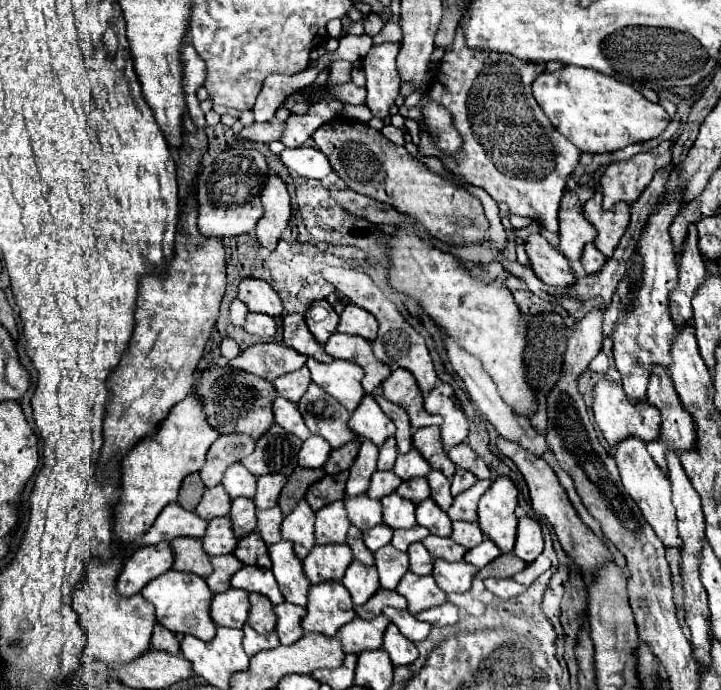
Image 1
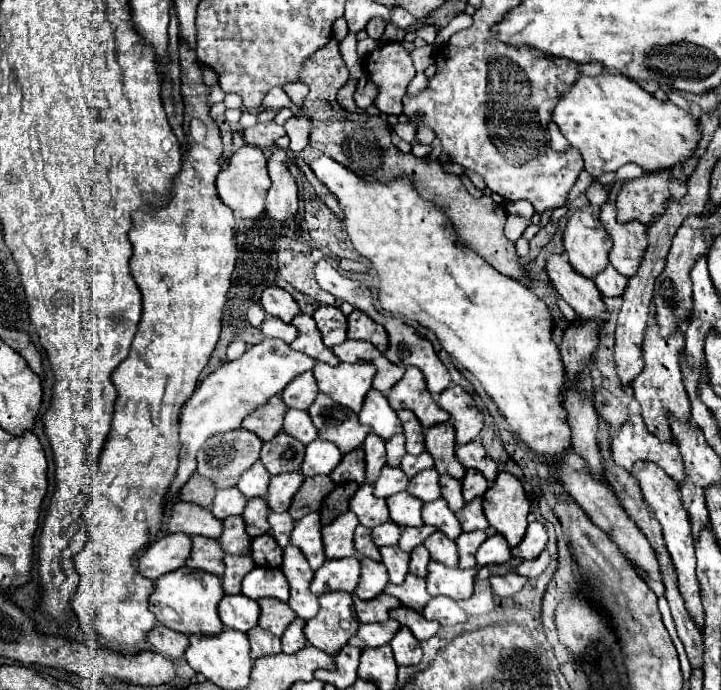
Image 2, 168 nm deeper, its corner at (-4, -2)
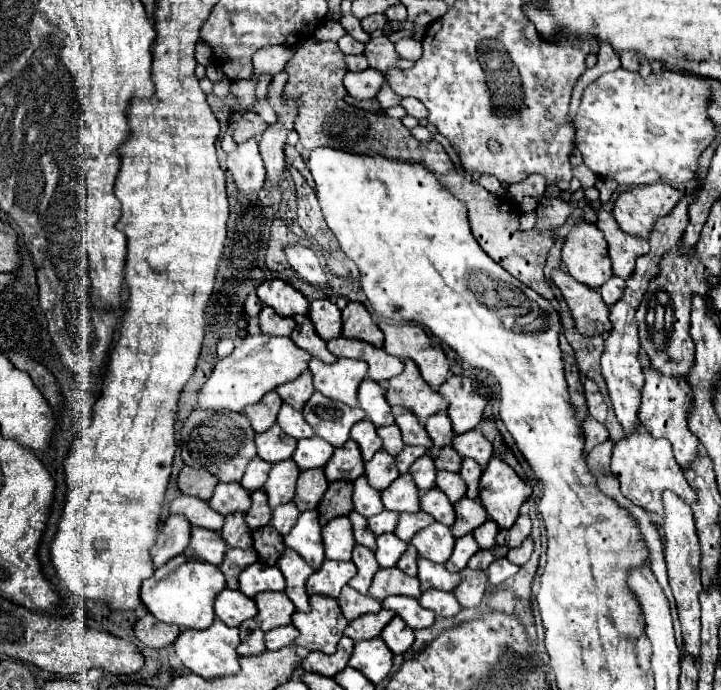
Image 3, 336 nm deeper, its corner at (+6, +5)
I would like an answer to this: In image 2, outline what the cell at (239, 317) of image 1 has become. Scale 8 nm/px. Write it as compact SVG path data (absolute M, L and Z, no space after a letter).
M257 304L257 306L251 306L249 312L247 312L247 318L249 318L249 324L251 324L251 326L259 328L261 322L263 322L263 318L265 318L265 310L263 310L259 304Z

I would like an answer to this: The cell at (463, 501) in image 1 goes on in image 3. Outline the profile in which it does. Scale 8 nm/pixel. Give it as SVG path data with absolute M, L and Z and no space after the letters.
M461 499L459 503L455 503L455 513L457 521L451 527L453 537L463 537L487 521L487 511L479 499Z

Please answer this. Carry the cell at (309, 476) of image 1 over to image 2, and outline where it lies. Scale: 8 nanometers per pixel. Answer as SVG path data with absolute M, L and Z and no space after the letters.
M311 476L305 478L301 488L297 490L297 494L291 500L289 506L289 516L293 520L303 518L305 514L309 514L311 510L319 510L321 500L335 488L335 482L329 476Z

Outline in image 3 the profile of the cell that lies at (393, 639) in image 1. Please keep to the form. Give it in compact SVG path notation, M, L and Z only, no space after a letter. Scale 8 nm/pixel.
M401 617L391 619L391 621L387 623L387 627L381 631L379 637L385 641L385 645L387 645L395 655L405 653L405 651L413 645L413 641L415 641L413 629L411 629Z

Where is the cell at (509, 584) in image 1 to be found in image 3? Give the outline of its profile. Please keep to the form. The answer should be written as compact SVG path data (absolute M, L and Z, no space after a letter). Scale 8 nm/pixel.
M501 557L501 559L493 561L493 563L489 565L489 569L487 569L487 573L489 573L489 583L491 583L491 585L499 585L499 583L503 583L505 579L513 577L517 571L519 571L517 565L513 565L507 557Z

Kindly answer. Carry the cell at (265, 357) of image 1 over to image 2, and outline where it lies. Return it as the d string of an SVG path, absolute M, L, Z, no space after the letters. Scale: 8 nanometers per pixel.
M263 340L255 346L251 346L241 358L233 362L221 364L215 372L211 372L193 392L193 396L185 402L181 416L179 416L179 438L185 438L185 444L181 446L179 454L179 470L175 480L169 486L167 502L171 502L177 492L185 486L185 482L195 474L197 470L197 450L207 442L207 438L223 432L231 432L235 428L241 428L241 418L245 418L251 410L263 406L267 398L273 394L279 394L291 378L313 370L317 364L315 358L293 350L289 344L279 340Z

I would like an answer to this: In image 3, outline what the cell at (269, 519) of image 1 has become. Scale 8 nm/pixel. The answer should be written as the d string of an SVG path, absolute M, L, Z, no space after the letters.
M285 503L281 507L275 507L273 509L273 519L271 519L271 525L281 531L281 535L287 535L293 525L297 523L297 517L299 517L299 509L295 507L295 503Z

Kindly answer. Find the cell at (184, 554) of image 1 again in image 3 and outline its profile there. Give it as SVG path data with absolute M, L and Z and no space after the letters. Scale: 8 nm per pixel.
M193 527L191 531L191 543L185 549L185 555L191 559L201 559L213 565L221 565L225 557L227 545L223 543L223 537L217 535L215 531Z

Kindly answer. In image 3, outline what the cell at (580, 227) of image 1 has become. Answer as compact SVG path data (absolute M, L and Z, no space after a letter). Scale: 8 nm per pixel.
M581 221L571 229L563 243L561 259L567 273L591 289L599 289L613 277L607 241L601 231L587 221Z

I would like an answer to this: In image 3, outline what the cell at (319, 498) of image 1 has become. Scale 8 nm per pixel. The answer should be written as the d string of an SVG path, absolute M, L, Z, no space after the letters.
M349 481L329 483L329 489L321 499L321 507L317 507L319 523L327 525L335 517L349 515L353 511L351 495L353 495L353 483L349 483Z

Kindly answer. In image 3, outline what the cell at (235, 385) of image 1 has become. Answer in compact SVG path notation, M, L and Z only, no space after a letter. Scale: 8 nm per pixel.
M271 391L271 393L267 393L259 403L253 403L253 405L245 407L243 413L249 417L251 427L255 429L255 433L263 433L263 431L267 431L269 427L273 427L281 405L283 405L283 401L281 401L281 397L277 395L277 391Z

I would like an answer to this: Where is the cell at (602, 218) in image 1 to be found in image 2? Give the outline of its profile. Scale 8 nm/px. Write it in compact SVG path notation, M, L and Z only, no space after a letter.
M605 202L601 206L599 220L613 240L613 248L609 252L611 266L615 266L615 270L619 270L623 276L629 278L631 274L635 274L635 270L639 266L639 258L643 258L643 250L647 248L645 226L637 220L619 224L615 220L613 202Z

